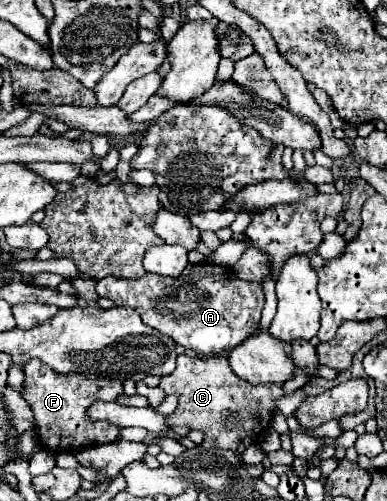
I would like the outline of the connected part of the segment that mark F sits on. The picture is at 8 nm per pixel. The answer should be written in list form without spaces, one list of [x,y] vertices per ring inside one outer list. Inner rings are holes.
[[[29,360],[23,370],[27,388],[23,392],[23,398],[31,404],[31,410],[35,414],[35,430],[43,448],[49,448],[53,452],[73,452],[91,444],[107,444],[117,440],[119,426],[111,422],[93,422],[85,416],[85,410],[95,400],[115,400],[119,394],[123,394],[121,380],[89,380],[81,374],[57,374],[39,360]]]

